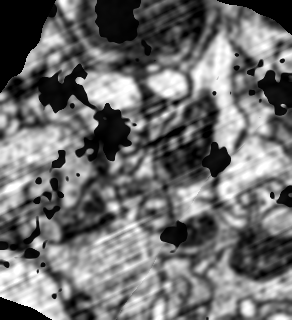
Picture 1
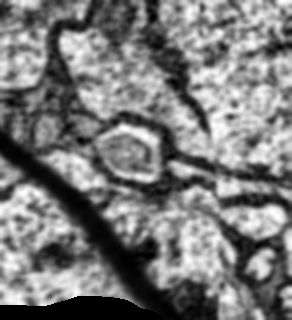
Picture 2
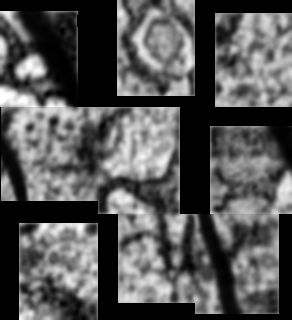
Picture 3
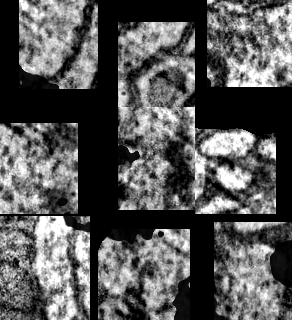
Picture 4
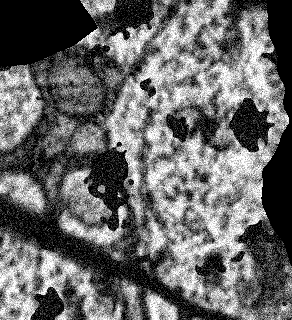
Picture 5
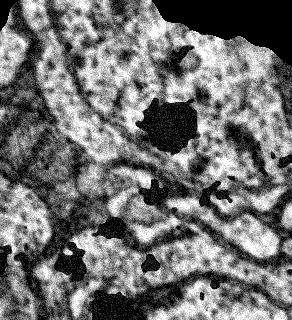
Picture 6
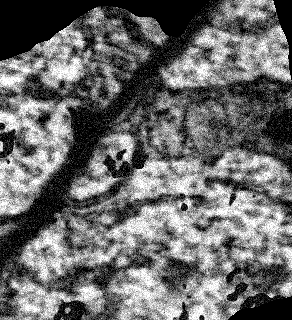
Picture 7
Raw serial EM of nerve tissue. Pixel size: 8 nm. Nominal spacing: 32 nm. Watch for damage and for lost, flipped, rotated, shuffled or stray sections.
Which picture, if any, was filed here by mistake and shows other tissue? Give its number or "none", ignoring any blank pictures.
1

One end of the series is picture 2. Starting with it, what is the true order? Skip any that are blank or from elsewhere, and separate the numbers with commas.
2, 3, 4, 7, 6, 5

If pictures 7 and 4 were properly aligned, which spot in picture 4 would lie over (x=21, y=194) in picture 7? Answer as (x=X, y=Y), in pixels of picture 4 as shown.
(x=60, y=28)

